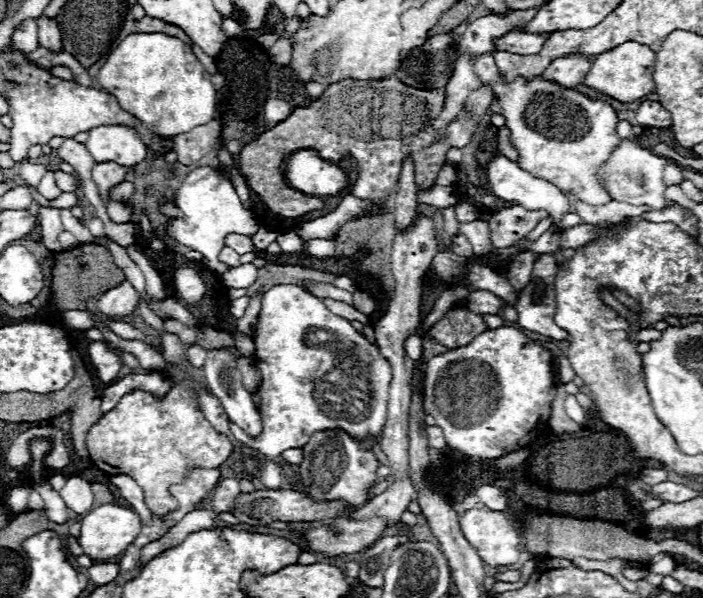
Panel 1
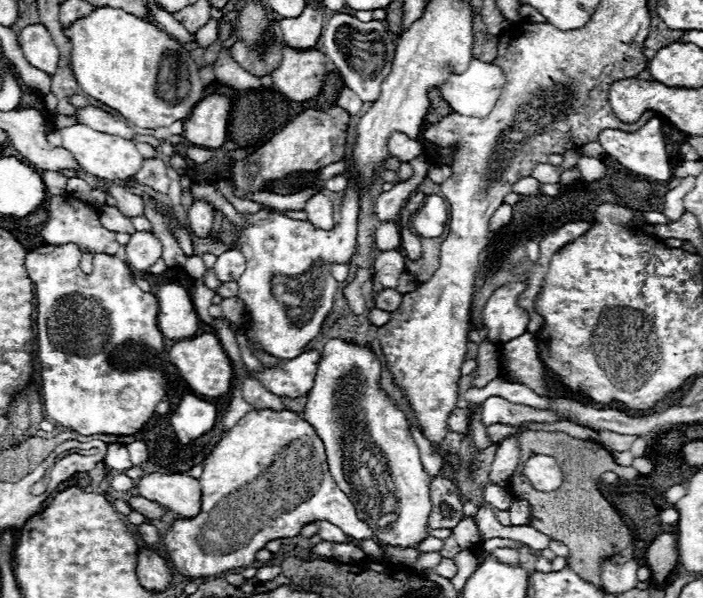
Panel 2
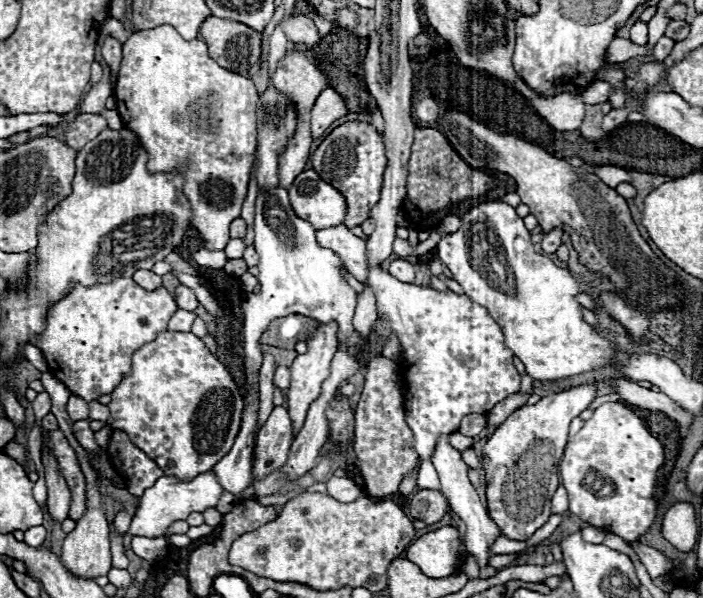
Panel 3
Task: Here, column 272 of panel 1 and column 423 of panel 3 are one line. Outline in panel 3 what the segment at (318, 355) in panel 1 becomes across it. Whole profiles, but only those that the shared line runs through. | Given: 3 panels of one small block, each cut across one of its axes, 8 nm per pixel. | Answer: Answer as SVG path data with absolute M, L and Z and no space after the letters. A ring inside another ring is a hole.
M346 226L318 230L316 240L322 248L336 252L354 278L368 278L368 284L374 288L378 320L374 324L376 344L372 352L376 356L382 354L392 334L402 346L406 422L414 432L414 450L420 454L420 460L430 458L440 434L456 432L464 416L472 412L486 414L500 400L520 390L520 374L512 362L514 354L504 346L502 330L468 296L452 290L440 292L430 286L406 284L382 268L368 268L366 242Z

